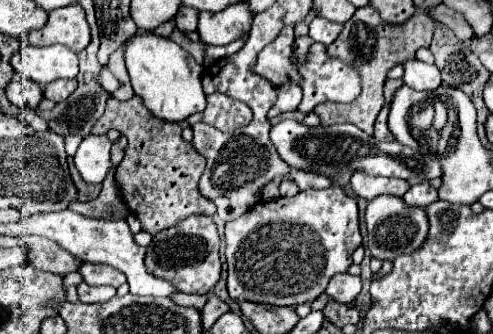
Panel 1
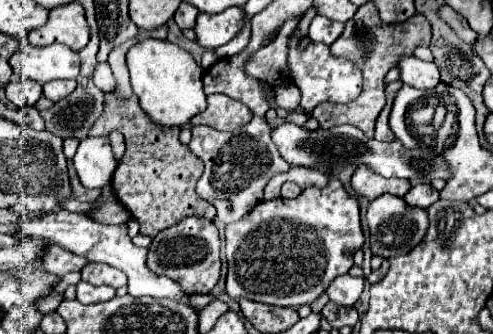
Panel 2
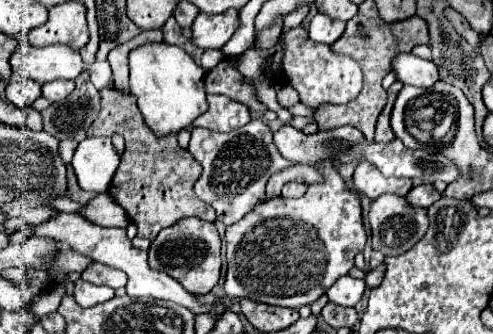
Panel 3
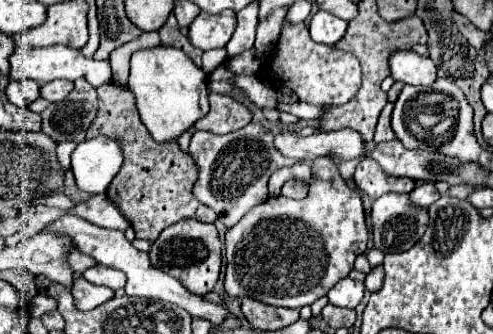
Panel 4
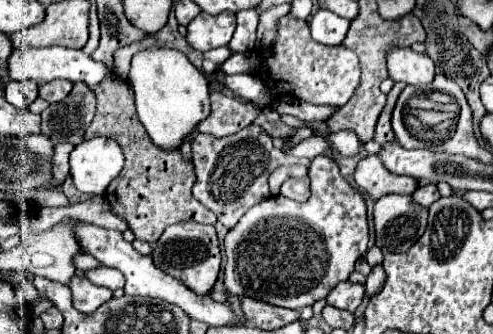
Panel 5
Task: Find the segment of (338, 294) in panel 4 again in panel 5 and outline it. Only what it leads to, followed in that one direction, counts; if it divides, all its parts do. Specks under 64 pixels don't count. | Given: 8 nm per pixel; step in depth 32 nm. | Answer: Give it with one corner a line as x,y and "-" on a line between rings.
340,282
326,298
326,302
334,308
356,312
364,298
364,286
362,284
352,284
352,282

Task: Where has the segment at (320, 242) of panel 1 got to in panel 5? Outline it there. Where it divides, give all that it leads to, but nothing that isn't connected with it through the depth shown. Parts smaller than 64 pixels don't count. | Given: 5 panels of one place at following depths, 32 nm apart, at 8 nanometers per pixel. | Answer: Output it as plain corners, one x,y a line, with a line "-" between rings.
316,156
310,166
310,180
312,196
306,202
294,202
282,194
270,196
244,214
236,228
226,234
224,246
228,262
224,268
224,284
228,294
252,296
272,306
302,310
304,306
312,306
314,302
326,298
338,282
348,280
354,272
356,260
368,250
370,230
366,200
346,178
342,178
338,164
332,158

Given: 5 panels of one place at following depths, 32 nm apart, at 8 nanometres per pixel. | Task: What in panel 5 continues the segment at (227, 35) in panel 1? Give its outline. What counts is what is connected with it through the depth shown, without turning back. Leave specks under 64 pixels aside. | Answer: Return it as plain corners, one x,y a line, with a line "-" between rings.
200,12
188,24
186,42
198,52
206,52
218,46
226,46
232,38
234,28
236,16
230,12
222,12
220,16
208,16
206,12

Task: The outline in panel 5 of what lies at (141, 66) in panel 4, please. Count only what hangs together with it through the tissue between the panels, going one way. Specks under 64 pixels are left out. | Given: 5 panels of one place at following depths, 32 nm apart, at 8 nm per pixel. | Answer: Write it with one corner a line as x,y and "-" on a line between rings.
148,48
134,54
128,82
134,90
138,120
146,128
150,140
166,152
180,150
182,142
196,130
200,120
210,114
210,88
204,74
190,64
178,50

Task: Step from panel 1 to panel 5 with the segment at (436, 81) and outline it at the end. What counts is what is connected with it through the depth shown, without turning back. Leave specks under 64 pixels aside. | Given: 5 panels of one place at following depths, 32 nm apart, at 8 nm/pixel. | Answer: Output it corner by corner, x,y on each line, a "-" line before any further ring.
390,48
386,54
388,76
394,82
428,86
434,80
434,62
428,54
418,54
412,48

